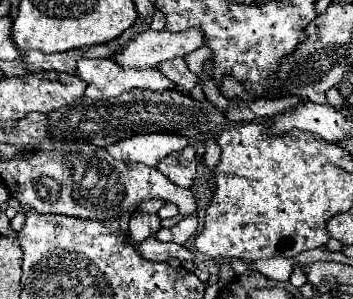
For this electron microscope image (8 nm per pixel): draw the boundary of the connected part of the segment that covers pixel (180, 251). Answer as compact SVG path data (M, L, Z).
M151 236L147 242L135 246L139 248L139 252L143 254L143 258L147 260L171 260L171 258L177 258L177 260L193 260L193 252L181 244L175 244L175 242L159 242L155 236Z

